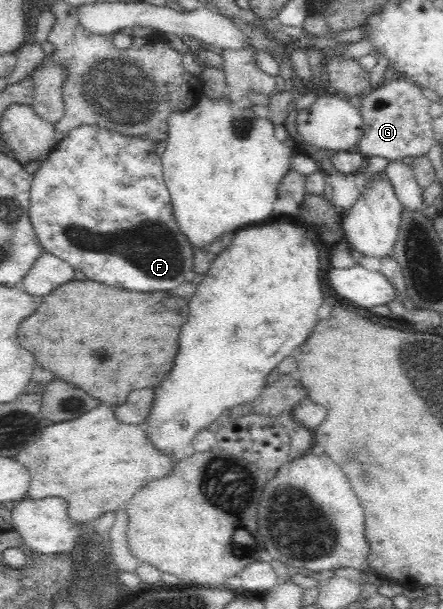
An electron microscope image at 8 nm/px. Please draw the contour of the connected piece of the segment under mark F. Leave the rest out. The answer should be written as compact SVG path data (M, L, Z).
M97 124L81 125L57 143L52 152L44 158L37 171L32 174L30 187L29 219L44 251L70 263L74 270L82 271L90 280L93 279L111 287L129 289L129 291L176 291L182 284L191 282L194 278L193 246L188 239L185 239L186 235L181 233L173 219L172 202L165 183L161 156L155 152L155 146L156 143L145 137L121 135L114 130L103 129Z

